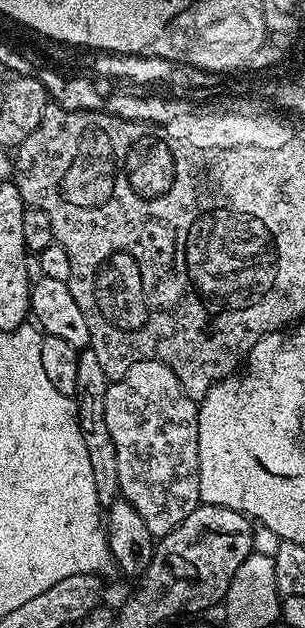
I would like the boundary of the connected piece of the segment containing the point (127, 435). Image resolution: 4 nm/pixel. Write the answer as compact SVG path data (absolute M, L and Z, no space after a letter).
M144 360L132 364L122 378L111 381L104 400L104 420L116 444L116 468L120 476L121 497L148 524L148 532L161 536L172 532L202 502L200 456L198 455L198 402L180 388L180 380L163 362Z

